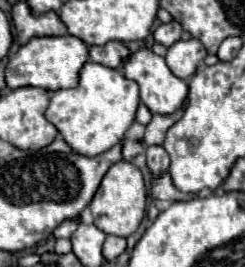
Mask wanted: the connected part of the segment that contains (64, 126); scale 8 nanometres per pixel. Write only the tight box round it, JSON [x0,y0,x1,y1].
[46,61,138,157]

